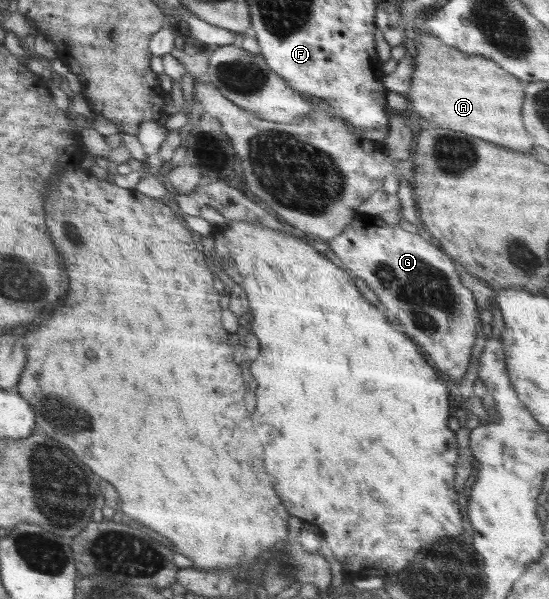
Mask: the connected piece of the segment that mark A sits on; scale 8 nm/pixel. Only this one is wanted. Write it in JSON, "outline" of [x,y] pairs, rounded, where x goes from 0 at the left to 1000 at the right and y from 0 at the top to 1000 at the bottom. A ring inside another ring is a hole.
{"outline":[[[785,60],[756,65],[756,107],[741,155],[745,170],[752,174],[749,184],[756,187],[745,184],[745,189],[763,190],[778,200],[792,197],[792,207],[803,214],[847,220],[920,247],[956,254],[971,244],[971,230],[949,204],[953,144],[960,140],[920,120],[900,100],[847,93],[849,87]]]}

